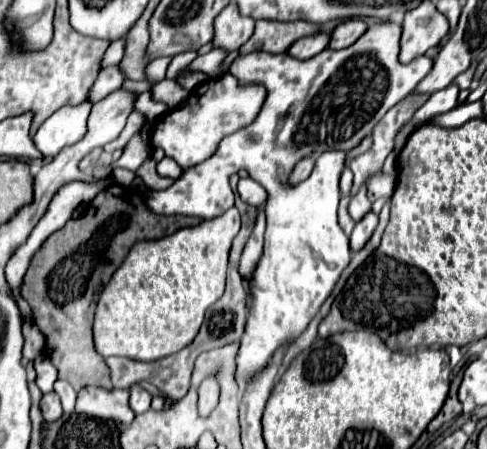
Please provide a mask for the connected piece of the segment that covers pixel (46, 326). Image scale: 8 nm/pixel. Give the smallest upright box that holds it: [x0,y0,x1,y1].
[21,184,201,390]

